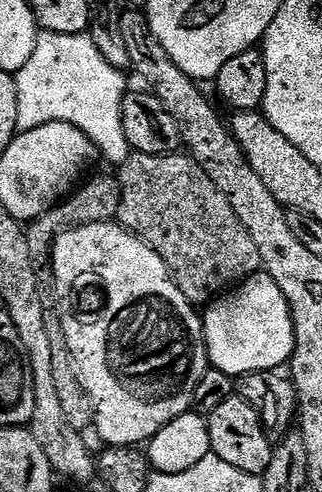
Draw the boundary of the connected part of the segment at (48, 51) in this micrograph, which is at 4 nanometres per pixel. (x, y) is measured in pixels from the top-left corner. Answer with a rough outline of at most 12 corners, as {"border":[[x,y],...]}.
{"border":[[38,33],[18,131],[62,122],[120,164],[126,75],[88,33]]}

